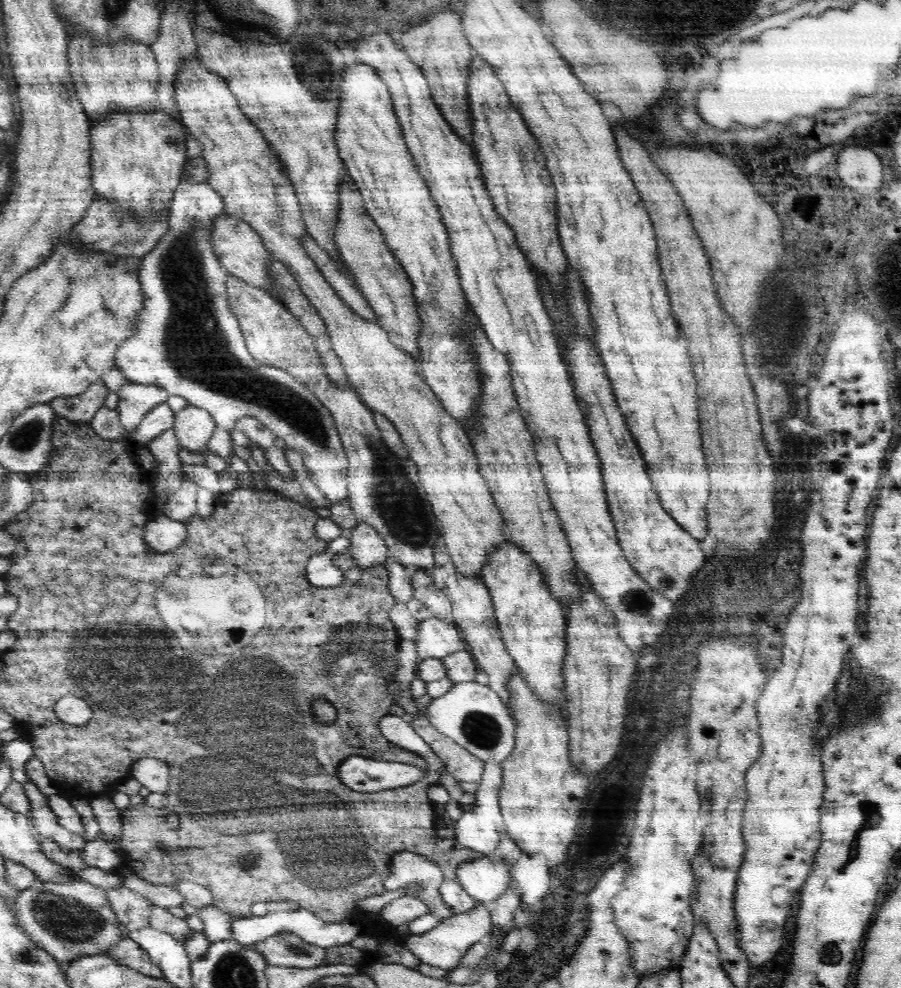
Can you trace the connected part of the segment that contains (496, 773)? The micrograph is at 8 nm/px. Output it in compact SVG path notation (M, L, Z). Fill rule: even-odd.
M484 762L484 772L477 791L473 794L474 802L470 812L463 812L455 824L455 848L468 848L490 855L497 850L498 842L505 834L510 840L510 833L504 825L504 818L499 805L500 786L503 784L503 765L495 762Z

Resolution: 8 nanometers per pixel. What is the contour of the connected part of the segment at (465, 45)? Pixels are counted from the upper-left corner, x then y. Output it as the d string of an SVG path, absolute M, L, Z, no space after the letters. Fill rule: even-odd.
M438 9L438 14L428 22L422 20L424 26L416 26L406 34L402 34L400 45L408 58L423 70L432 100L439 107L445 121L466 144L469 144L473 154L476 154L472 141L472 119L468 110L469 64L472 62L474 52L465 37L460 16L454 12L440 12L440 10L442 9Z

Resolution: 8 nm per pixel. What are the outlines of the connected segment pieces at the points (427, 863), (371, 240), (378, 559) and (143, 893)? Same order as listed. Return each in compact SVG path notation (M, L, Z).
M403 850L392 857L390 874L383 885L386 891L400 890L405 886L420 887L414 897L428 903L430 915L439 922L454 916L438 891L443 880L444 873L431 858Z
M340 182L338 190L340 211L334 239L343 264L354 274L359 290L367 298L374 310L377 323L387 332L390 341L400 350L410 353L416 363L419 362L418 338L420 338L420 317L413 297L413 286L404 271L404 267L395 259L395 255L384 243L384 235L376 222L368 215L359 191L353 182Z
M359 522L347 535L350 539L347 552L354 557L358 567L365 569L372 565L384 565L388 560L385 540L372 525Z
M119 865L114 871L122 875L122 886L138 893L140 897L150 903L166 908L170 908L170 906L182 907L182 904L187 903L176 887L146 882L138 878L138 875L134 874L130 868L123 865Z

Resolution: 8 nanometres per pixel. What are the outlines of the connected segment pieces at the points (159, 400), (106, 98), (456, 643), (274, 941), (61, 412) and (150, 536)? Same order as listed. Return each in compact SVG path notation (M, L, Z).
M128 382L118 390L119 402L117 413L122 426L129 432L136 430L147 412L155 406L166 403L168 392L153 384Z
M71 24L65 26L68 32L67 55L71 77L91 124L112 110L148 112L159 106L157 60L150 46L129 38L122 38L120 42L112 44L93 44L87 42L85 34L77 32L78 28L71 28Z
M434 616L419 621L414 640L419 660L442 659L456 651L468 650L466 641L454 623L447 623Z
M284 930L254 944L246 944L262 953L272 966L294 968L320 967L326 960L326 949L308 944L297 934Z
M101 380L94 382L80 396L60 396L51 400L56 414L72 422L90 423L94 414L104 406L104 400L111 390Z
M166 515L154 516L144 526L144 541L148 549L156 552L172 552L187 539L186 525Z

